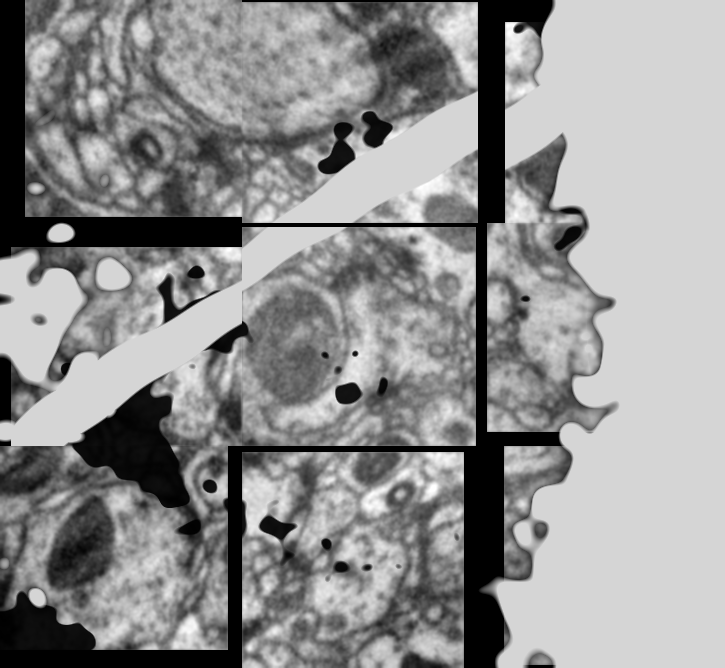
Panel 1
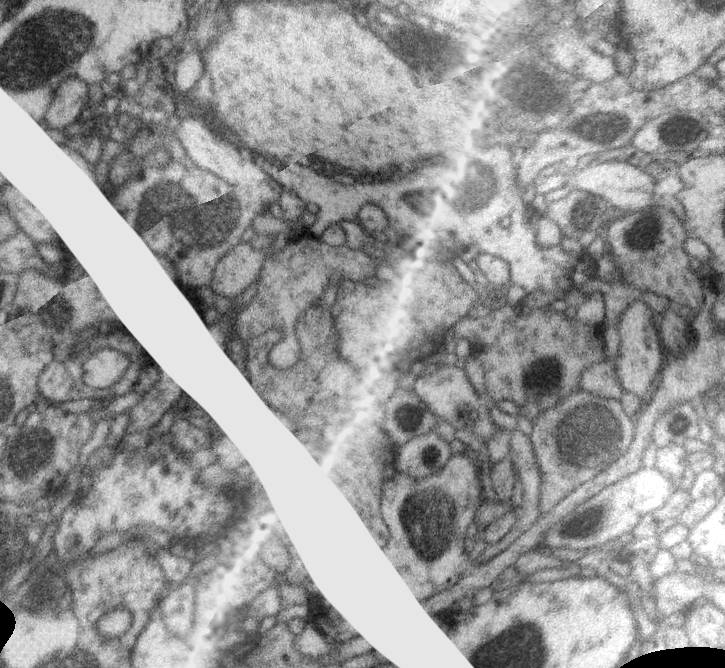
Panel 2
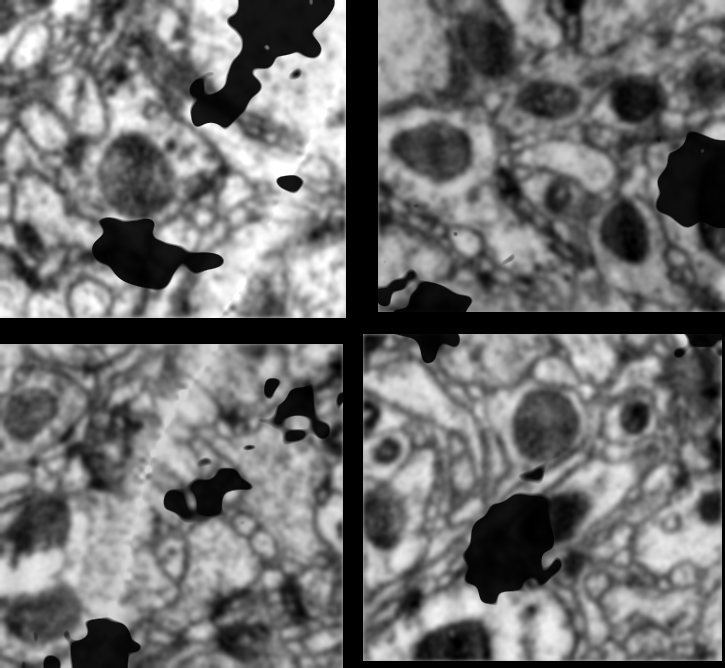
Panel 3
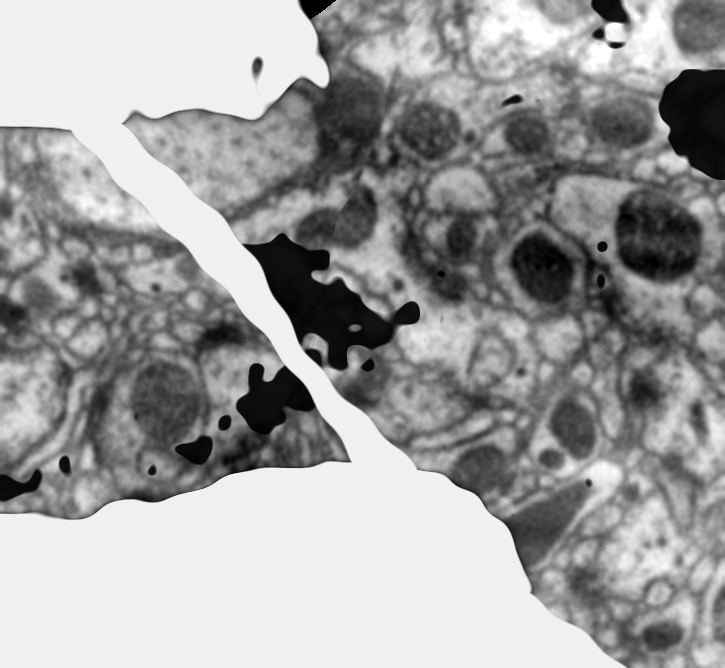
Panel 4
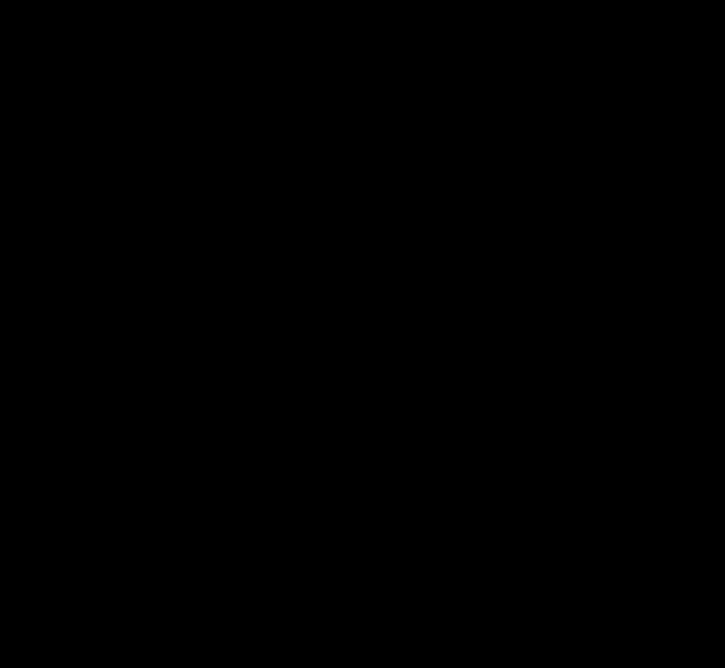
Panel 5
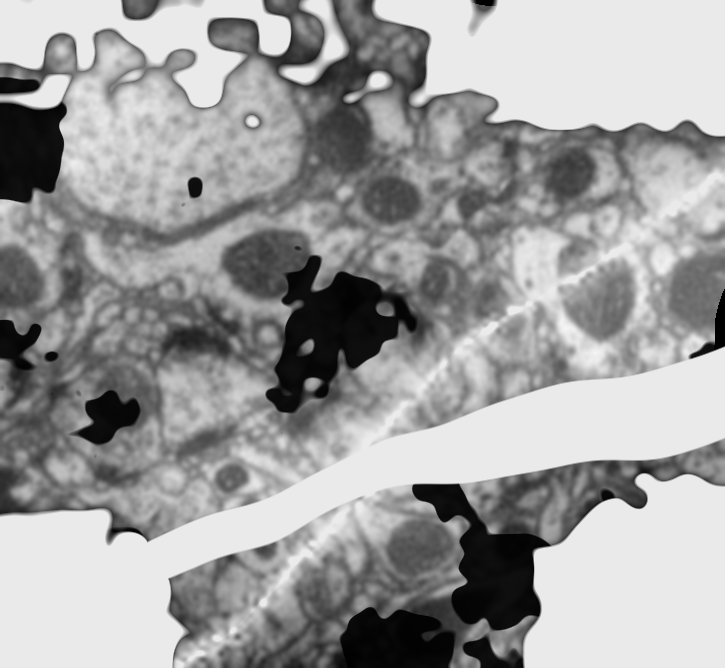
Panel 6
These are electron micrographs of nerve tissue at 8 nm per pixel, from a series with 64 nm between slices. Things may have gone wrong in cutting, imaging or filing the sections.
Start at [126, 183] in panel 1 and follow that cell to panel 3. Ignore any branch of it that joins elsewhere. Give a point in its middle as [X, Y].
[46, 132]

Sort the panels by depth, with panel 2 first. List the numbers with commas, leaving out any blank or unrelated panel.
2, 3, 6, 4, 1

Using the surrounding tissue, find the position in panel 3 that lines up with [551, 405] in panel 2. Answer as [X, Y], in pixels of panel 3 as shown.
[510, 390]

